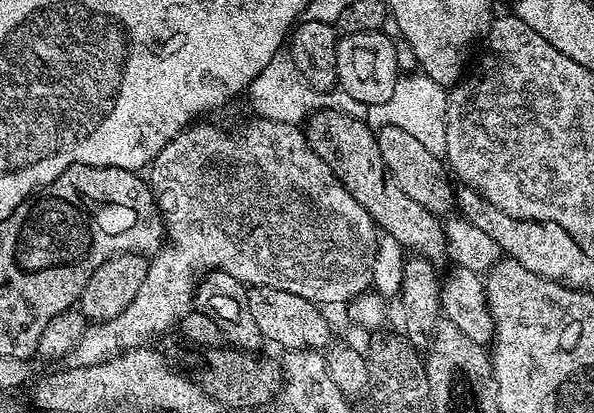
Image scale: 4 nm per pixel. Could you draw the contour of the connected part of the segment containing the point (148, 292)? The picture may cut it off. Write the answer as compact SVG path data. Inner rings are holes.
M257 116L251 119L243 130L235 134L229 134L218 126L191 124L171 138L170 143L150 163L148 181L151 190L157 192L158 209L164 215L164 234L168 241L149 259L150 267L144 276L144 284L140 284L140 292L136 292L136 300L132 300L132 304L128 304L120 316L87 325L82 339L68 355L73 365L100 364L124 350L145 347L153 334L166 334L181 323L194 306L194 291L200 281L198 234L202 234L203 244L214 250L213 269L236 276L236 280L245 282L250 288L257 287L263 281L261 272L254 270L258 266L254 258L263 257L263 272L274 278L283 278L286 281L283 283L291 287L330 286L319 292L319 303L349 303L371 289L372 243L376 231L374 219L350 195L332 168L328 168L328 164L316 156L301 125L284 124L280 120Z

